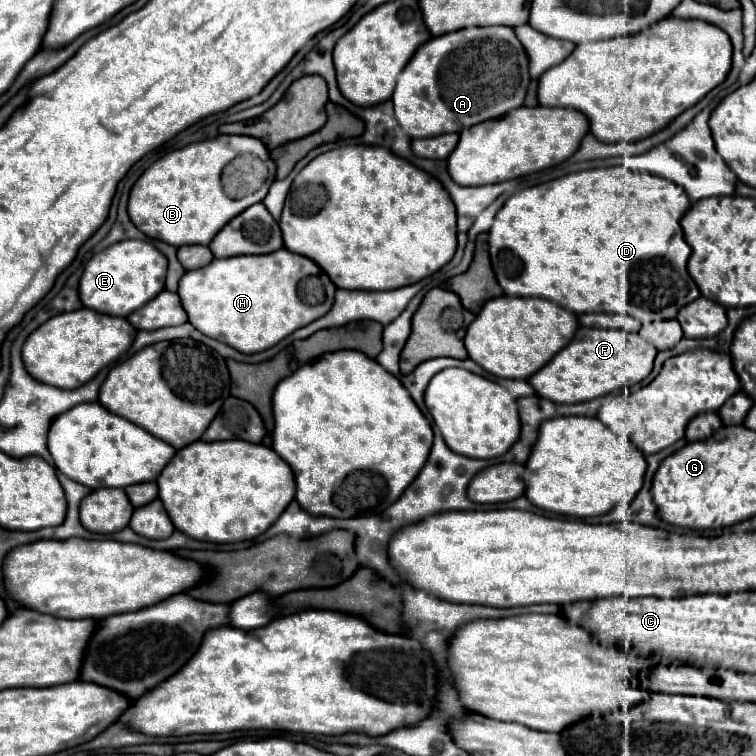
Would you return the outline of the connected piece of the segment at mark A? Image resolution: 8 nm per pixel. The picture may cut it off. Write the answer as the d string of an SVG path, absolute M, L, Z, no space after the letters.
M467 27L423 43L397 79L393 93L395 117L403 131L413 137L435 137L443 133L461 133L467 127L497 119L523 105L529 85L529 59L511 27Z

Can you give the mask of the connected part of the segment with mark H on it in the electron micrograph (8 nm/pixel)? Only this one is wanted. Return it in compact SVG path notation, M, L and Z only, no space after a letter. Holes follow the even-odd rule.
M279 249L271 255L241 255L231 259L213 259L207 267L187 271L179 281L179 297L183 303L183 309L187 311L189 323L195 325L203 335L219 339L231 347L235 347L241 353L259 353L265 349L271 349L281 339L291 335L295 329L301 329L309 325L311 321L323 317L331 305L333 305L333 293L335 285L325 277L325 273L307 257L295 255L287 249ZM311 275L317 275L323 281L325 287L325 299L317 305L307 305L299 297L299 283Z

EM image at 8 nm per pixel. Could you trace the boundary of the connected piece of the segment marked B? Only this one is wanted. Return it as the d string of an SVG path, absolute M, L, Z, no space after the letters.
M219 135L161 157L131 187L129 219L147 237L173 247L209 245L227 221L251 205L251 201L231 201L221 189L221 169L243 153L253 153L271 165L267 147L259 139L245 135Z

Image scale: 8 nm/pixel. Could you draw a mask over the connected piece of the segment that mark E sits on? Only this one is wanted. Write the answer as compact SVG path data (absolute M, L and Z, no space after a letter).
M139 239L119 241L105 251L91 257L79 281L79 299L83 307L99 311L103 315L127 317L131 311L143 307L159 291L165 289L167 259L151 243Z

